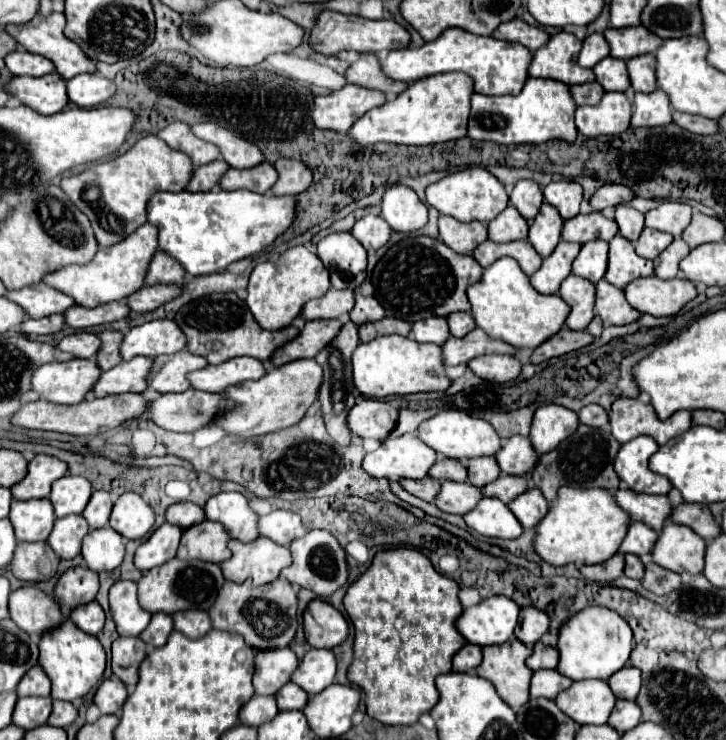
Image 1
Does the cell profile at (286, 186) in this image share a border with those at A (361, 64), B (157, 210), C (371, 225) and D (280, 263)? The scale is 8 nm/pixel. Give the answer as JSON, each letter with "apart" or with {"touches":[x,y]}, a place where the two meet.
{"A":"apart","B":{"touches":[281,195]},"C":"apart","D":"apart"}

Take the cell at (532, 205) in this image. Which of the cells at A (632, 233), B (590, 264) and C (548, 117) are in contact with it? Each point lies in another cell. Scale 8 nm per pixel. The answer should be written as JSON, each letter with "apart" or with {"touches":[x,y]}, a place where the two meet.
{"A":"apart","B":"apart","C":"apart"}

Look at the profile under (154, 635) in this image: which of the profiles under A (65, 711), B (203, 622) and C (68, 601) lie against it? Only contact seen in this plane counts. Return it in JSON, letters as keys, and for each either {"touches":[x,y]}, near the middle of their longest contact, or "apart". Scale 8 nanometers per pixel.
{"A":"apart","B":{"touches":[172,622]},"C":"apart"}

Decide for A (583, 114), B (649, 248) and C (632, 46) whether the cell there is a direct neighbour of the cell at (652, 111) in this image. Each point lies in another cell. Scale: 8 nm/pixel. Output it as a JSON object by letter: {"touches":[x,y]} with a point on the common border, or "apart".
{"A":{"touches":[631,108]},"B":"apart","C":"apart"}

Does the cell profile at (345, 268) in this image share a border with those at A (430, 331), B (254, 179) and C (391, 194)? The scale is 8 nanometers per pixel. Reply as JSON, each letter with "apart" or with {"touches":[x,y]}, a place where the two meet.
{"A":"apart","B":"apart","C":"apart"}

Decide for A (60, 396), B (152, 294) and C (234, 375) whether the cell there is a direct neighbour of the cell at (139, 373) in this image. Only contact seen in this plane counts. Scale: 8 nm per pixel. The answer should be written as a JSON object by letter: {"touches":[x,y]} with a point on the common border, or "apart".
{"A":{"touches":[94,383]},"B":"apart","C":"apart"}

